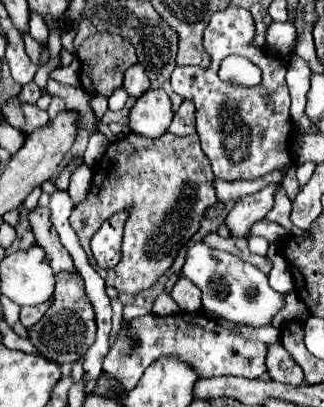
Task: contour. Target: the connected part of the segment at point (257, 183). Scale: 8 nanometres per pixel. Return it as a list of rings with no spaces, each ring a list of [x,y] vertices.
[[[280,170],[264,176],[262,180],[248,180],[248,182],[224,182],[224,180],[215,178],[216,196],[218,196],[218,200],[220,200],[222,204],[226,204],[226,202],[238,202],[238,200],[242,200],[244,196],[262,190],[266,184],[270,184],[270,182],[274,182],[274,180],[280,182],[282,178],[284,178],[284,172],[280,172]]]

